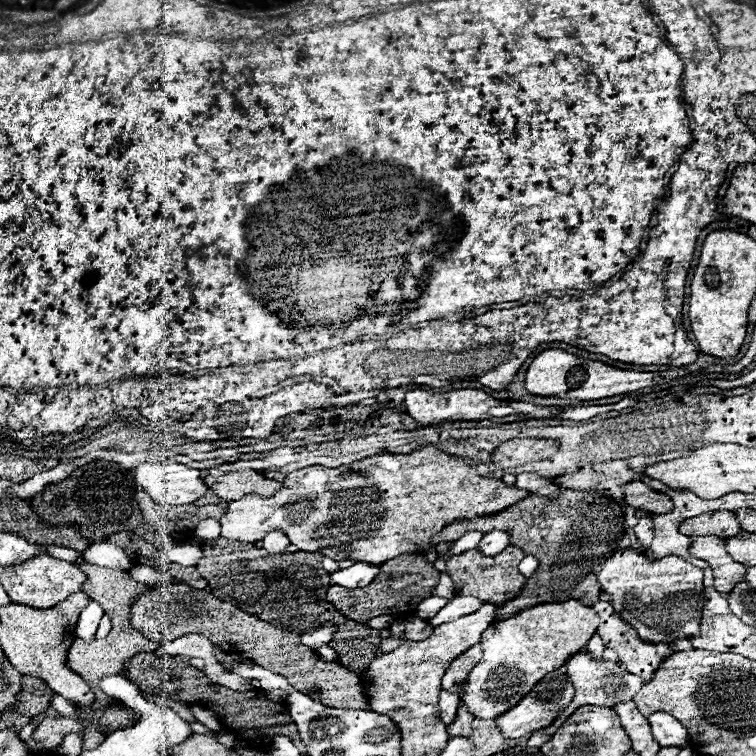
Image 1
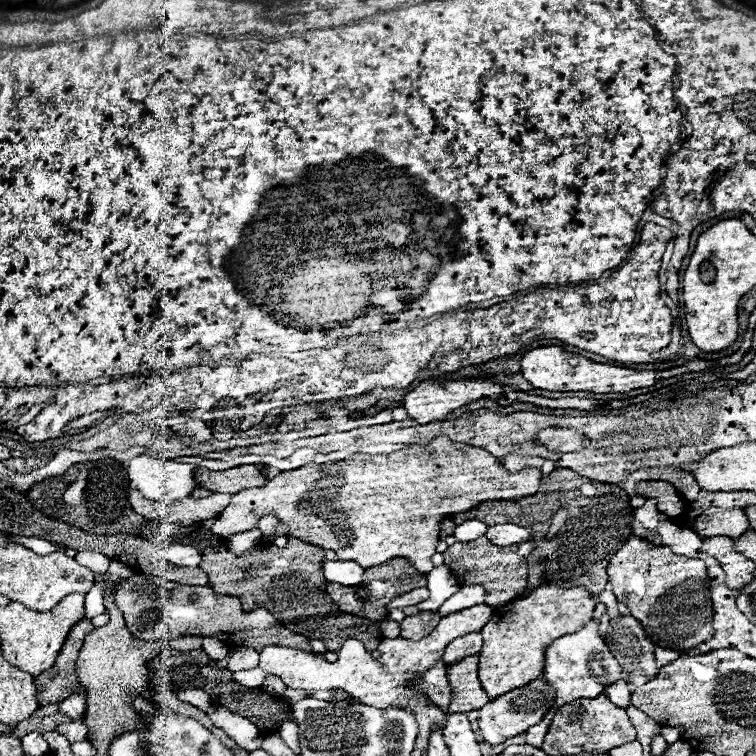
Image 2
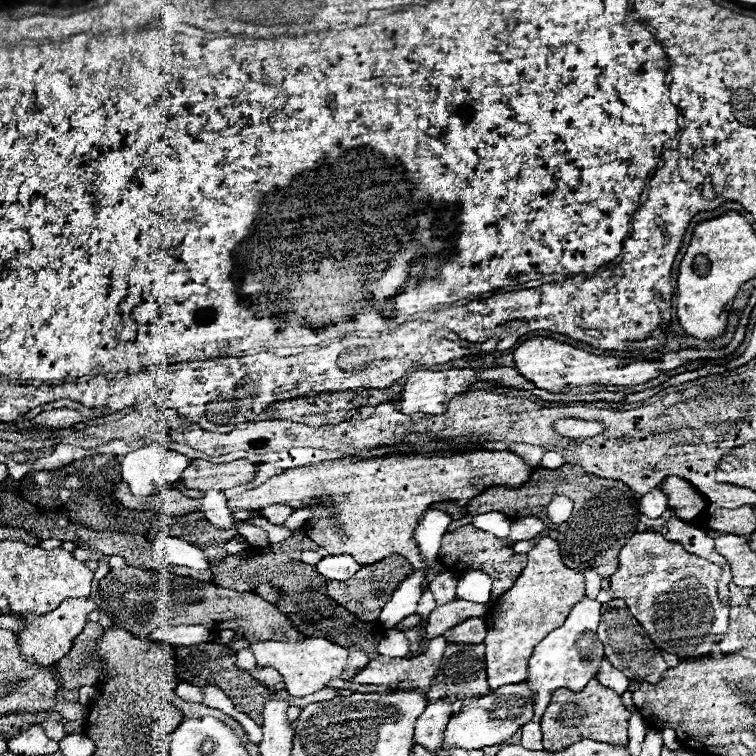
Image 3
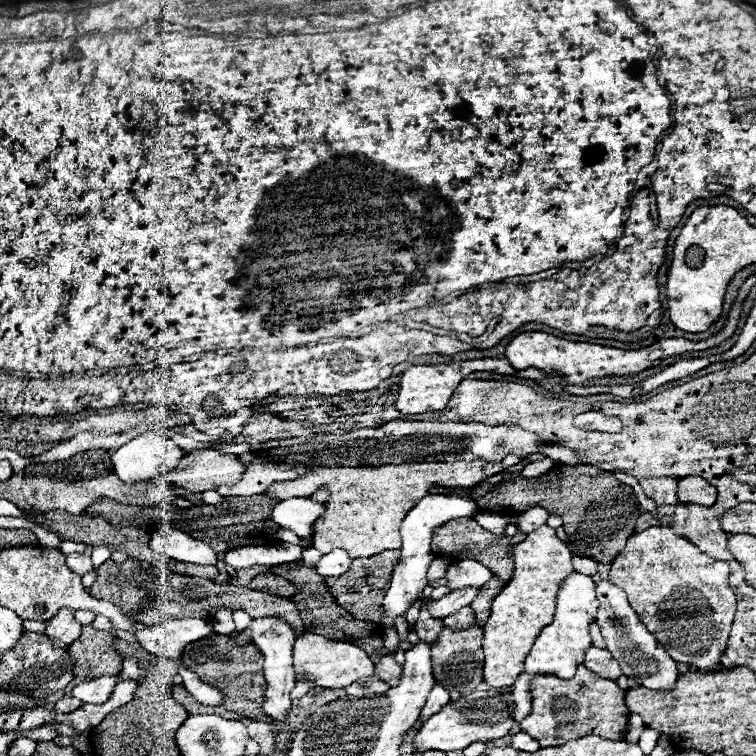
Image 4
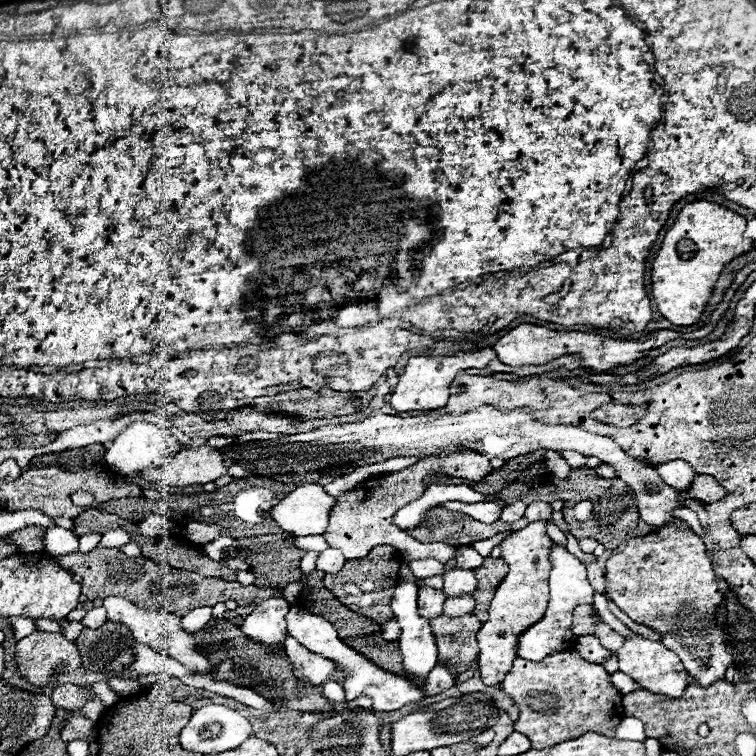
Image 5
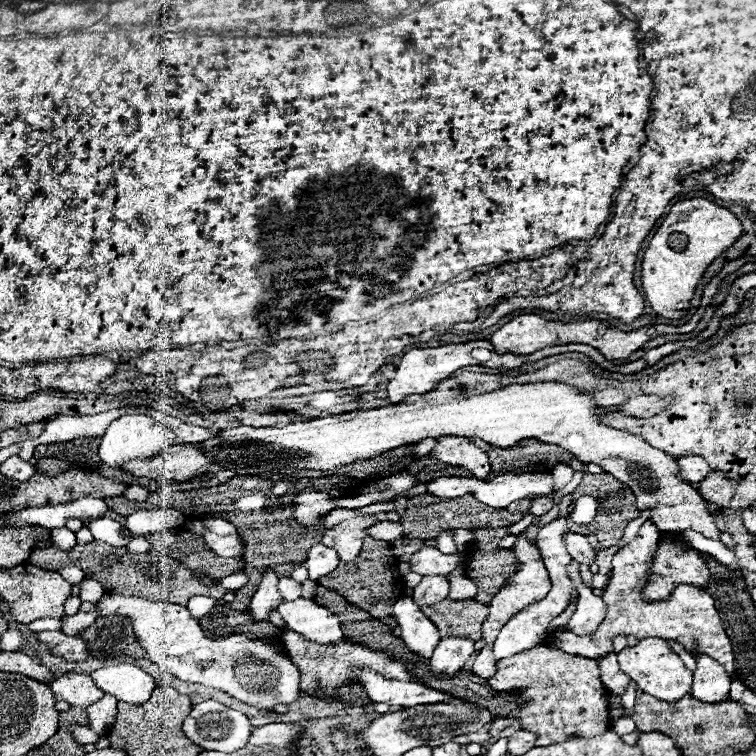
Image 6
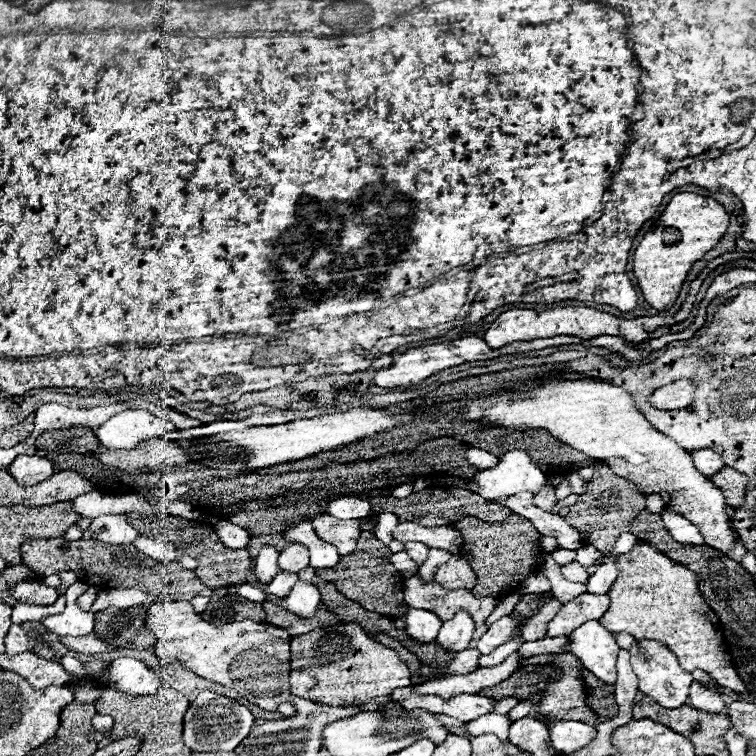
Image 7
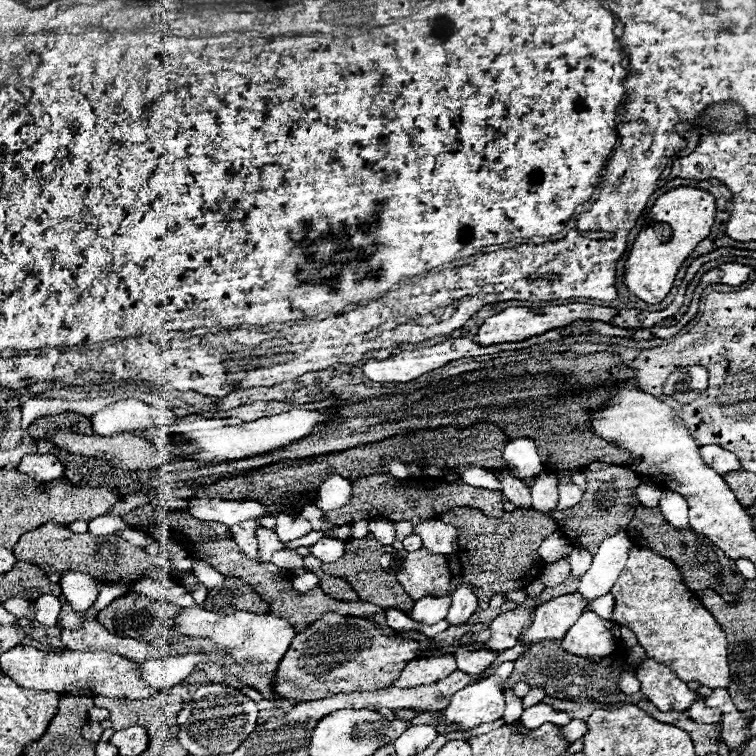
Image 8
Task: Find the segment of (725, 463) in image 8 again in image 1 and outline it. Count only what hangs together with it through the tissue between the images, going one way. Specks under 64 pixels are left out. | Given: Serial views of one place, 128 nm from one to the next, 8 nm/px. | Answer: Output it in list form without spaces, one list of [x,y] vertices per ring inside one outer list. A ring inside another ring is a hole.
[[[640,516],[638,524],[634,526],[634,532],[638,536],[638,542],[642,544],[642,550],[646,550],[654,538],[654,526],[652,526],[652,516]]]

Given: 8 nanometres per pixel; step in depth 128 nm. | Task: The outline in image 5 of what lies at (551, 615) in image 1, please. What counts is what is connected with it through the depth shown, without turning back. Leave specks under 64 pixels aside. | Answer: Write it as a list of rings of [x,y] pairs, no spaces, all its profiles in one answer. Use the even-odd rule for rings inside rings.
[[[530,522],[526,528],[510,534],[502,540],[502,558],[508,562],[510,572],[496,588],[496,594],[490,602],[490,618],[482,624],[478,632],[480,656],[478,656],[478,672],[488,686],[498,686],[512,668],[516,658],[516,634],[524,630],[524,626],[532,626],[544,616],[548,606],[548,534],[546,522]]]

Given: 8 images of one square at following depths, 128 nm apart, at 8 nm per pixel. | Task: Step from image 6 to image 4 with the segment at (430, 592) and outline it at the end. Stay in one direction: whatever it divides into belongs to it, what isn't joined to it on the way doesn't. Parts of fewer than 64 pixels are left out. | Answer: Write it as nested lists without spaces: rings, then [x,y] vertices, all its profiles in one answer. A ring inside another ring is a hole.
[[[424,598],[422,600],[422,606],[420,606],[420,616],[418,616],[418,620],[416,620],[416,634],[420,636],[420,640],[422,642],[428,642],[428,644],[432,644],[434,640],[436,640],[436,634],[440,634],[440,630],[442,630],[442,620],[438,620],[438,618],[432,618],[430,616],[430,598]]]

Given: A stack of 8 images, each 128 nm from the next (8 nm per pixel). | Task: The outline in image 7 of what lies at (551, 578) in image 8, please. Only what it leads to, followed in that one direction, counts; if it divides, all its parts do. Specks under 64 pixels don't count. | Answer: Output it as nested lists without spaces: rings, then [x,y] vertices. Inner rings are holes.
[[[570,562],[570,564],[566,564],[566,566],[560,566],[562,568],[562,574],[564,574],[564,578],[566,580],[570,580],[570,582],[586,582],[588,580],[588,572],[586,572],[586,568],[582,568],[580,564],[576,564],[576,562]]]

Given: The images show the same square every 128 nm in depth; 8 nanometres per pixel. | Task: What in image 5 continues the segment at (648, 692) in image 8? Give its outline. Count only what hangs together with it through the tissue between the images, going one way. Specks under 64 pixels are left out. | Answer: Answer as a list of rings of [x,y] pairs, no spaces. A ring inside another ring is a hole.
[[[634,634],[630,640],[624,642],[624,646],[616,652],[616,656],[620,662],[620,672],[632,676],[636,680],[636,684],[640,684],[640,688],[644,688],[648,692],[676,698],[690,684],[690,676],[684,670],[680,658],[672,650],[668,650],[662,642],[654,642],[654,640],[642,638],[640,634]]]

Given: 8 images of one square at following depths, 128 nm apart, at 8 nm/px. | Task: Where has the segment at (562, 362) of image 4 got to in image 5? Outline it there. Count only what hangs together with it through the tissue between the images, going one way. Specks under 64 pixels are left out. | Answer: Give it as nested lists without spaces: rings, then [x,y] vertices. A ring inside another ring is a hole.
[[[518,324],[506,336],[502,336],[492,348],[498,354],[498,358],[508,366],[546,364],[562,354],[580,354],[584,360],[582,362],[584,368],[604,372],[604,370],[610,370],[616,366],[632,364],[634,360],[642,358],[646,350],[652,350],[652,342],[648,342],[648,338],[644,338],[644,342],[640,342],[640,340],[614,340],[614,338],[602,340],[602,336],[598,332],[558,332],[558,330],[550,330],[546,326],[538,326],[538,324]]]

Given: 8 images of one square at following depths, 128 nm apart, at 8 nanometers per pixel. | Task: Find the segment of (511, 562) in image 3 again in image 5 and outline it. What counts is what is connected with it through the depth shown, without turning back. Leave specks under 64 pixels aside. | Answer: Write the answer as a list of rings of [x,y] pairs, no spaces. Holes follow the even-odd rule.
[[[432,508],[424,514],[420,526],[408,530],[408,534],[420,542],[432,544],[432,542],[446,542],[454,546],[466,546],[474,540],[486,540],[492,538],[498,532],[504,530],[520,530],[528,524],[528,520],[522,516],[516,522],[504,522],[496,520],[492,524],[478,522],[462,512],[452,512],[446,508]]]

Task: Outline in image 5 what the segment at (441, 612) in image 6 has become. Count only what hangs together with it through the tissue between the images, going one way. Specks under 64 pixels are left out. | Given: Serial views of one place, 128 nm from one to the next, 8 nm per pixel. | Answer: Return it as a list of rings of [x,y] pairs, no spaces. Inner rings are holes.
[[[464,614],[464,616],[438,616],[430,622],[436,642],[438,642],[438,656],[440,658],[456,658],[460,662],[458,674],[462,674],[472,660],[478,656],[478,642],[476,634],[480,630],[480,620],[476,614]]]

